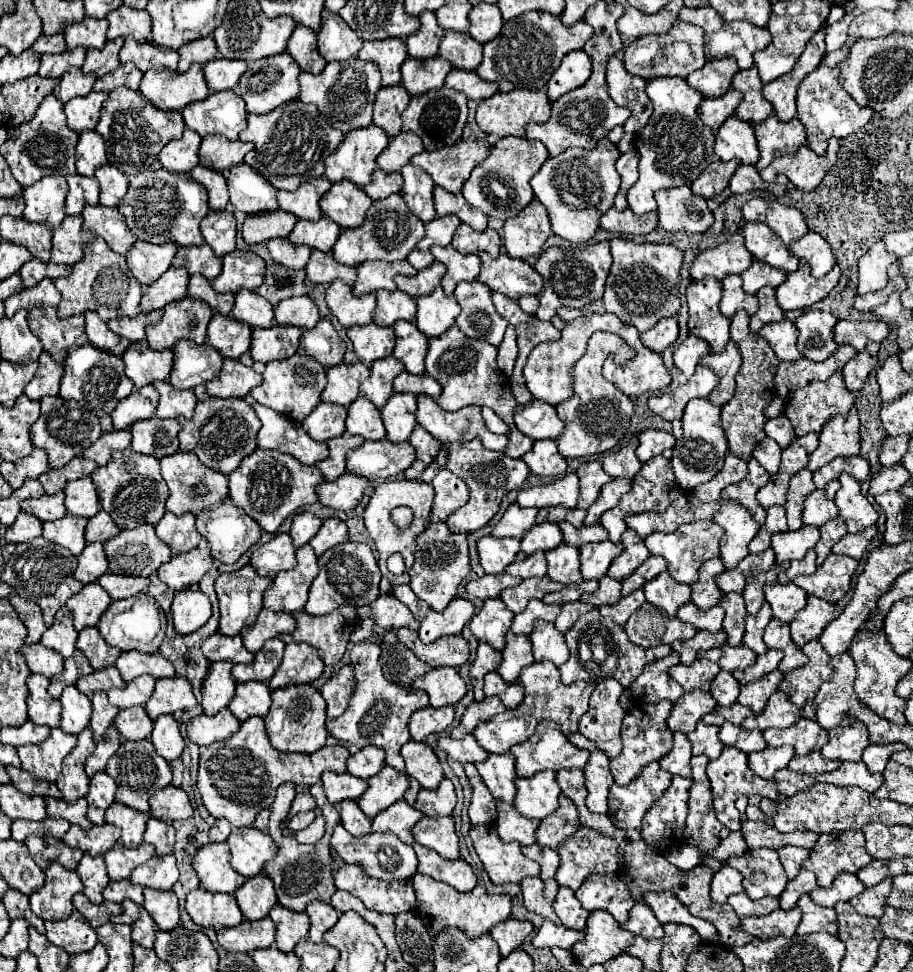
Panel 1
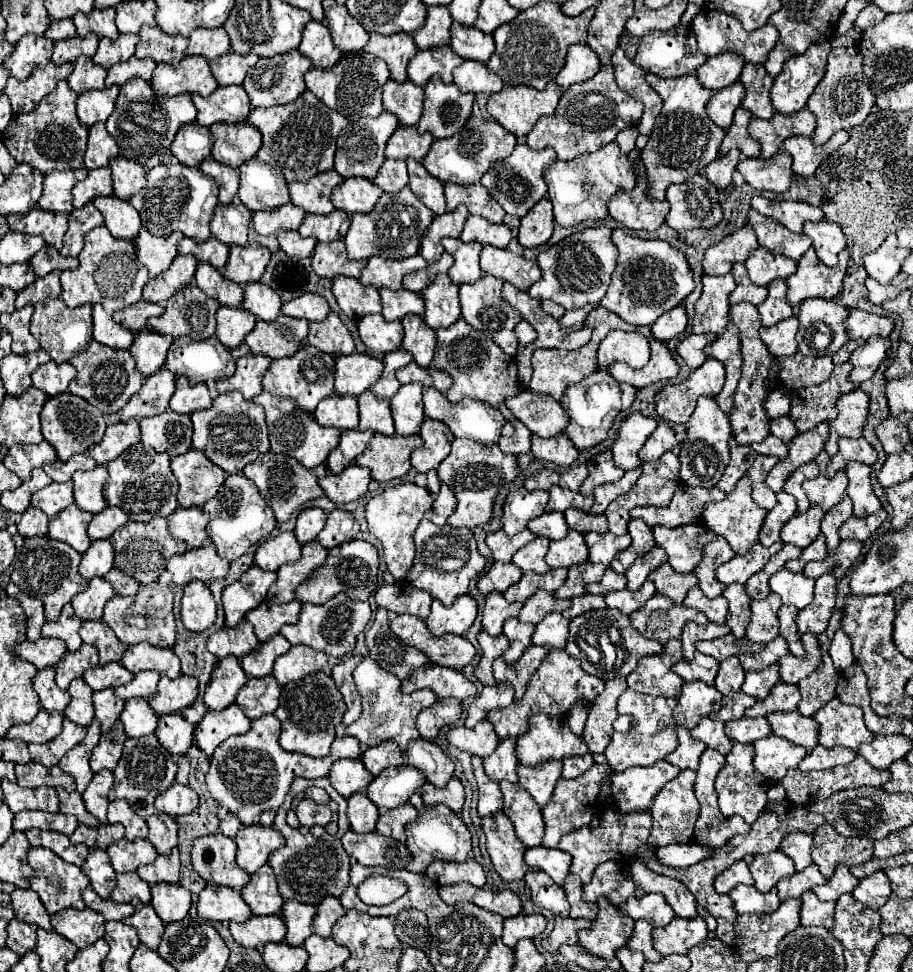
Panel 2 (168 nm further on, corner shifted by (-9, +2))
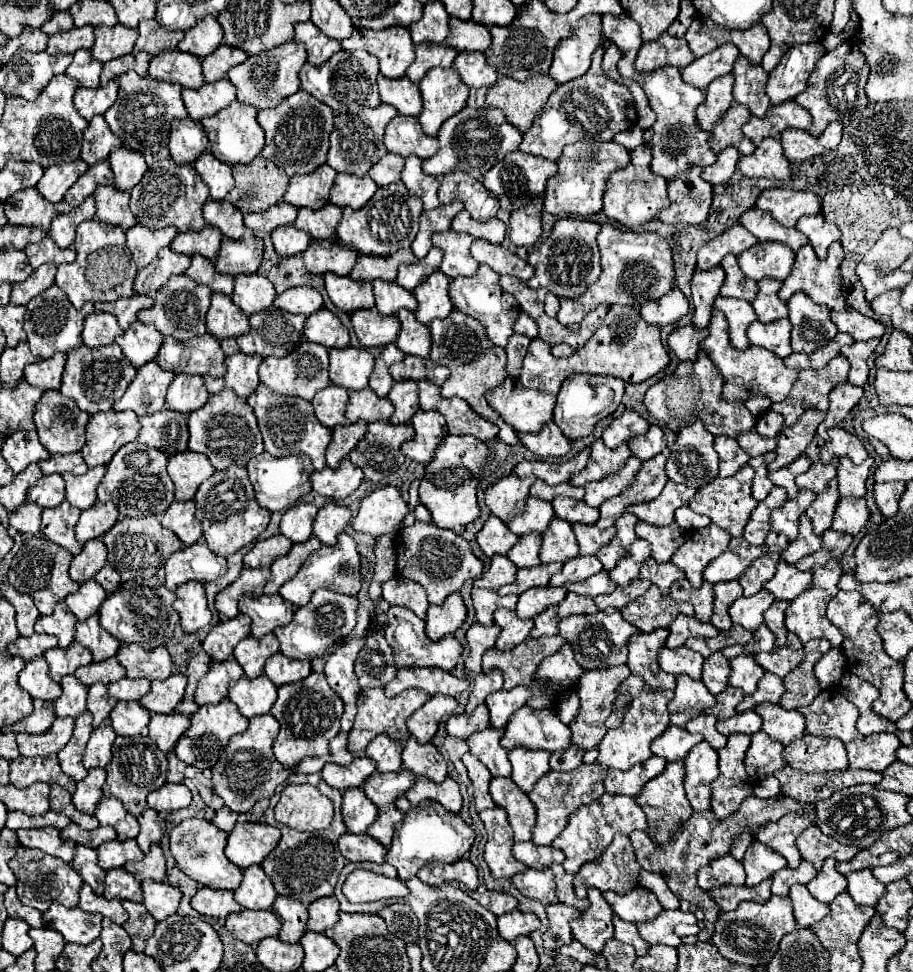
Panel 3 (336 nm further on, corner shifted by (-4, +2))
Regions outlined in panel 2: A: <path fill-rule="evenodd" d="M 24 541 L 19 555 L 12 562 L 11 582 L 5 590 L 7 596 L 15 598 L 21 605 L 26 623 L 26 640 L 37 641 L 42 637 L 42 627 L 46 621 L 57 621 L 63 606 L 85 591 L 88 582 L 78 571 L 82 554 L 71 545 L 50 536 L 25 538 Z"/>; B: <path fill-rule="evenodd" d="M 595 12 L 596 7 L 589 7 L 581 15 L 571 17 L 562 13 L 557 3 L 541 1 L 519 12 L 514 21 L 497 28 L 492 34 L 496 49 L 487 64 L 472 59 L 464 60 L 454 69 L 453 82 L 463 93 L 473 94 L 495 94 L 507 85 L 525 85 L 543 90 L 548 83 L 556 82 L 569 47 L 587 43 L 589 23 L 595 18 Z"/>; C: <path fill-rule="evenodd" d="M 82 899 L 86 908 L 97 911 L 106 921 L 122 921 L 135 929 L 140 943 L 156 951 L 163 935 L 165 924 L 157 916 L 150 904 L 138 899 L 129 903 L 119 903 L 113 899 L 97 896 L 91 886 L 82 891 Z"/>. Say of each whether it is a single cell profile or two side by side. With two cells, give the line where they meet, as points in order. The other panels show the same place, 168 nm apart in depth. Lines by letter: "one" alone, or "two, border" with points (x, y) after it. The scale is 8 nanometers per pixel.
A: two, border (11, 582), (27, 595), (38, 598), (42, 602), (43, 614), (47, 619)
B: two, border (486, 64), (500, 78), (504, 85)
C: two, border (129, 902), (132, 904), (133, 911), (129, 916), (121, 920)

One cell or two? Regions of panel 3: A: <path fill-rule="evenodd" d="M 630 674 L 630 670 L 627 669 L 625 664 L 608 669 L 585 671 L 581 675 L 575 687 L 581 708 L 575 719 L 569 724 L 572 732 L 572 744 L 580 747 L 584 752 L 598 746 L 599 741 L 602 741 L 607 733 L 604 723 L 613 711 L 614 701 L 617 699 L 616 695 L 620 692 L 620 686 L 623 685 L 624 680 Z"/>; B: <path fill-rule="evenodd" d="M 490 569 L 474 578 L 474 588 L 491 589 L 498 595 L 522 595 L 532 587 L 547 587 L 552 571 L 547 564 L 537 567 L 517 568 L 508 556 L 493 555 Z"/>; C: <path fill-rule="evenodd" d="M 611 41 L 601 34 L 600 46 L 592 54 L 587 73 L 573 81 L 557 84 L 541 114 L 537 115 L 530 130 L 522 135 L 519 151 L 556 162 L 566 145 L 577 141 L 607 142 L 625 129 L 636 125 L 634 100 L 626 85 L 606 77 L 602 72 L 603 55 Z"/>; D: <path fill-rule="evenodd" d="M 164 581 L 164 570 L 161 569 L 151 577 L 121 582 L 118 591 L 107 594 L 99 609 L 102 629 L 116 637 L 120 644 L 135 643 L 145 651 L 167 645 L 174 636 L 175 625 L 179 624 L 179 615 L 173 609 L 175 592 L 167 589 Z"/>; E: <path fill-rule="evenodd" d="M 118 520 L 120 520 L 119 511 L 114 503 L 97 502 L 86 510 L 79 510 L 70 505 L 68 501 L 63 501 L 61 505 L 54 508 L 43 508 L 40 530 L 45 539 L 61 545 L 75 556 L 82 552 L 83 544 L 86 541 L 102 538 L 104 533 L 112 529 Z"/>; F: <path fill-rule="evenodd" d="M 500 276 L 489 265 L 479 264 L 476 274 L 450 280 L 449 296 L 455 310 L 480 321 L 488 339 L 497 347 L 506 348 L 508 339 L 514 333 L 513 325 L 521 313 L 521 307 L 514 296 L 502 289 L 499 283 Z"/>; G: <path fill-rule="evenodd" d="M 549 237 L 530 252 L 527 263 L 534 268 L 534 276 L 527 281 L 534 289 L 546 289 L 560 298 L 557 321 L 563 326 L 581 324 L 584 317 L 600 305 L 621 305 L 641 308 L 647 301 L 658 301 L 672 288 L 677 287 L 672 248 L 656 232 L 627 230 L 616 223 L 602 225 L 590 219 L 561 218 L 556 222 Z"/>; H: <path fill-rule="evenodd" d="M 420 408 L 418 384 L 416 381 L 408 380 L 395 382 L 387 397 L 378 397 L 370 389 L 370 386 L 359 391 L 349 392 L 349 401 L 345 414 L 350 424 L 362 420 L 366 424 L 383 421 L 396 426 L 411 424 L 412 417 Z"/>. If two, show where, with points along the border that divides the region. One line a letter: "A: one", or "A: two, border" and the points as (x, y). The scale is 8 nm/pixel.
A: one
B: two, border (517, 568), (514, 580), (500, 586), (496, 590)
C: one
D: one
E: two, border (81, 510), (74, 532), (75, 537), (83, 543)
F: one
G: two, border (601, 225), (596, 238), (600, 253), (600, 276), (580, 296), (560, 298)
H: two, border (387, 397), (394, 408), (389, 421)

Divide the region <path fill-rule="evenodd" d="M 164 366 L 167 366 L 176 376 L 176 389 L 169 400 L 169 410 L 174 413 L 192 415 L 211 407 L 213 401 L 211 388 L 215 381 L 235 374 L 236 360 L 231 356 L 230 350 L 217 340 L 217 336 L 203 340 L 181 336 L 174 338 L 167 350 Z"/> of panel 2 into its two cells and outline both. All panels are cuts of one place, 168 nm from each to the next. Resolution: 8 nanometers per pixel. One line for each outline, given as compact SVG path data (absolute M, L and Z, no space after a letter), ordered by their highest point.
M181 336L174 338L167 350L164 366L176 378L185 376L192 383L205 383L213 388L215 381L235 374L236 360L217 336L203 340Z
M185 376L176 378L176 389L169 400L169 410L174 413L192 415L211 407L211 387L205 383L192 383Z

